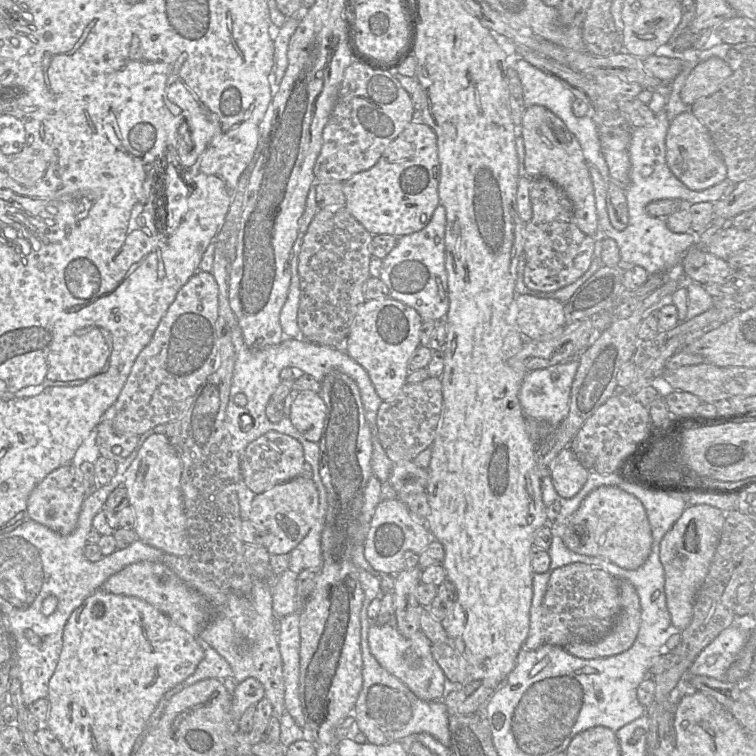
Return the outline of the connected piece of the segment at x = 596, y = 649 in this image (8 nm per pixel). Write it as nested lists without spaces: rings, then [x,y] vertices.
[[[617,580],[620,591],[620,613],[612,629],[595,642],[573,643],[564,649],[582,659],[615,656],[634,644],[641,625],[641,607],[634,586],[627,580]]]

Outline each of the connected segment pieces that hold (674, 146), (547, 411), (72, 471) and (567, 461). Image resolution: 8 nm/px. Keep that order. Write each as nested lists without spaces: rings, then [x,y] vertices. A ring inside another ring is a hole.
[[[691,111],[676,116],[669,125],[666,139],[666,163],[672,173],[690,190],[701,191],[727,178],[727,167],[705,126]]]
[[[572,359],[547,368],[527,372],[518,392],[518,400],[525,418],[545,421],[556,427],[569,412],[571,386],[579,366],[579,361]]]
[[[68,463],[47,474],[31,491],[27,498],[27,516],[28,519],[61,535],[68,535],[77,526],[84,500],[83,485],[79,482],[79,469],[74,467],[72,463]]]
[[[570,447],[563,448],[553,461],[551,480],[557,494],[565,499],[574,497],[584,486],[588,470]]]

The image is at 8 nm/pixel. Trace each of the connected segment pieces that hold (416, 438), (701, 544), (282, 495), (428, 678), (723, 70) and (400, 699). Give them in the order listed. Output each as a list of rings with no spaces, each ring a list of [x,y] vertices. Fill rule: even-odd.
[[[429,376],[419,383],[406,382],[392,400],[382,401],[377,413],[378,438],[388,458],[394,463],[413,459],[430,447],[435,439],[443,408],[442,383],[439,377]]]
[[[708,504],[687,505],[660,542],[659,558],[664,569],[666,605],[671,622],[678,630],[684,630],[691,621],[693,601],[709,571],[725,513]]]
[[[300,475],[257,494],[252,502],[249,521],[264,526],[273,534],[273,540],[267,547],[270,554],[288,554],[310,531],[316,520],[318,507],[319,492],[315,482],[312,478]]]
[[[373,621],[368,630],[368,644],[377,662],[403,682],[414,695],[425,701],[442,701],[446,694],[446,677],[432,655],[432,642],[421,630],[406,638],[388,623],[380,626]]]
[[[718,57],[699,63],[691,71],[680,92],[682,102],[692,105],[700,98],[712,95],[732,74],[727,62]]]
[[[382,684],[369,688],[366,697],[368,716],[382,730],[400,730],[411,719],[411,705],[405,694]]]

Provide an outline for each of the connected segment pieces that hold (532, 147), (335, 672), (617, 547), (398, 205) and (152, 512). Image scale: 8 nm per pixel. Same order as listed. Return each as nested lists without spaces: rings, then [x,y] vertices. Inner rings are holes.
[[[540,105],[527,107],[522,117],[521,132],[525,147],[524,165],[529,178],[546,177],[564,190],[574,206],[575,223],[590,237],[599,231],[594,189],[577,138],[564,122],[547,108]]]
[[[332,370],[325,375],[321,383],[321,389],[318,393],[326,405],[326,419],[321,440],[318,442],[320,447],[319,454],[319,472],[322,483],[327,492],[327,511],[325,524],[321,534],[321,551],[323,556],[323,564],[317,575],[314,590],[307,601],[304,609],[298,611],[300,613],[300,675],[299,675],[299,696],[302,702],[302,712],[304,712],[304,728],[305,737],[303,739],[314,742],[319,747],[328,747],[335,749],[336,739],[334,730],[339,722],[350,715],[355,707],[357,698],[362,688],[362,653],[361,653],[361,621],[360,613],[364,602],[364,591],[359,580],[359,569],[355,566],[352,560],[352,550],[356,545],[356,535],[359,528],[359,517],[364,503],[364,490],[369,478],[373,475],[371,467],[371,456],[373,451],[373,436],[371,429],[366,421],[363,404],[361,401],[360,391],[355,381],[340,370]]]
[[[600,486],[590,492],[578,509],[563,520],[557,532],[572,552],[604,558],[626,570],[636,570],[646,562],[653,541],[642,503],[635,496],[613,486]]]
[[[415,119],[389,144],[373,167],[342,182],[345,208],[371,235],[409,235],[425,228],[439,205],[439,180],[436,134]]]
[[[156,433],[149,436],[141,446],[137,457],[126,471],[124,482],[129,496],[129,506],[136,515],[135,532],[138,540],[175,556],[185,556],[190,550],[181,476],[182,461],[178,452],[164,433]]]

